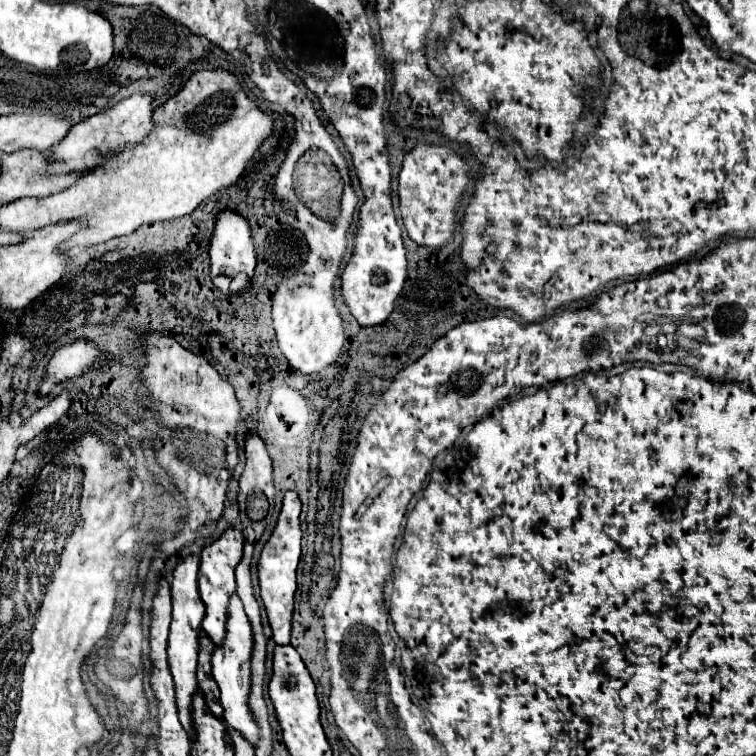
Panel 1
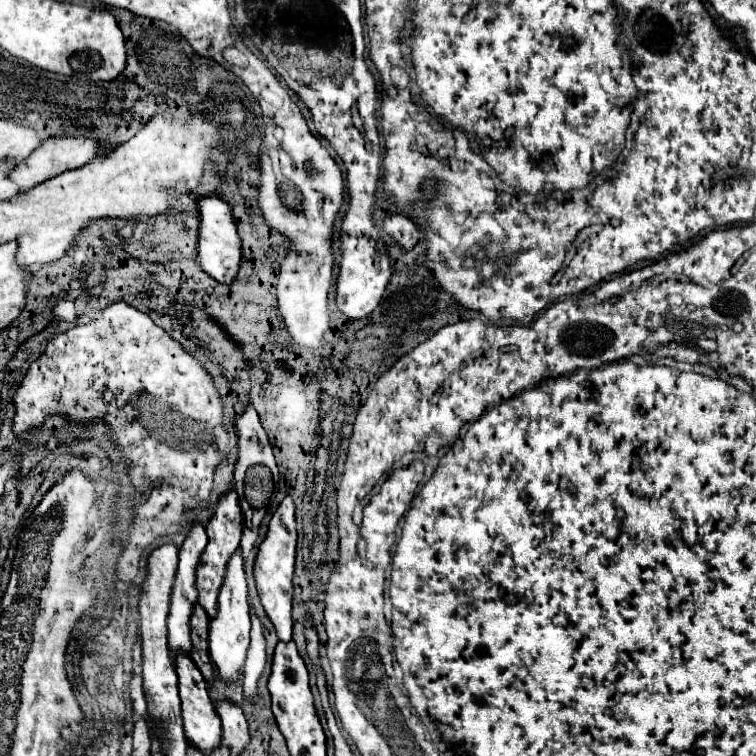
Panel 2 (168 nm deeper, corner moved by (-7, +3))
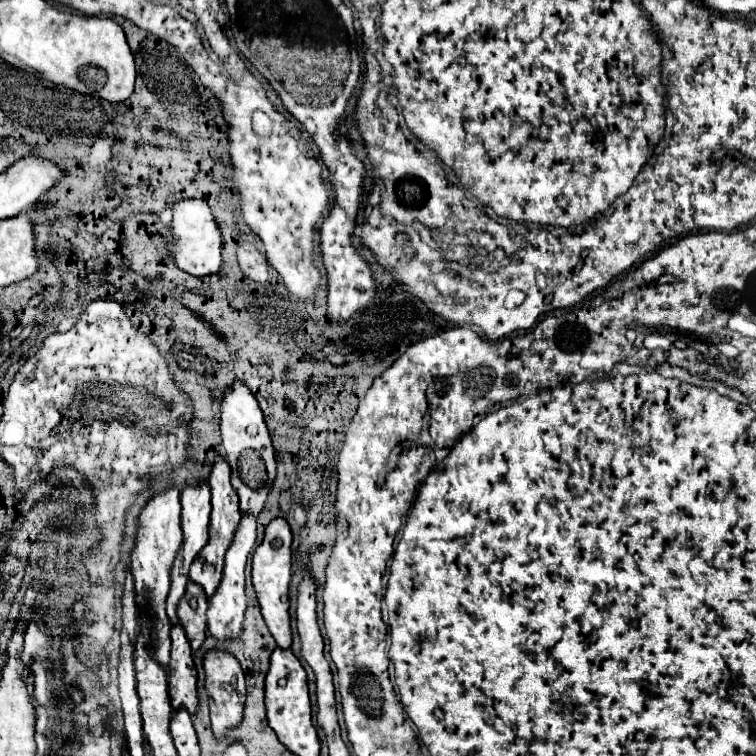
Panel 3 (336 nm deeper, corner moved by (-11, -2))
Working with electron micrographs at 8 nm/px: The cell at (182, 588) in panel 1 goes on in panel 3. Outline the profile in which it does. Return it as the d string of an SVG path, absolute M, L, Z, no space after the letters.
M200 482L196 486L184 486L180 492L180 504L182 504L182 546L180 552L176 554L176 564L172 566L172 580L170 580L170 594L166 600L166 612L172 624L178 624L178 616L176 616L176 604L180 602L180 598L184 596L186 584L190 582L188 578L188 568L192 564L192 560L196 558L196 554L206 546L208 542L208 522L210 522L210 488L206 482Z

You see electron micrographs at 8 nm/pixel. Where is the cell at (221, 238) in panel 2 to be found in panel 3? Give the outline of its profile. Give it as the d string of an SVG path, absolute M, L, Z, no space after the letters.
M178 200L172 204L172 220L170 220L170 258L172 262L192 276L208 276L216 274L222 266L220 254L220 230L214 222L212 210L204 200Z

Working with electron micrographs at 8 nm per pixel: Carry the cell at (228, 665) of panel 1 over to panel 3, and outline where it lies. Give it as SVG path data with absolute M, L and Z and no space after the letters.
M242 514L240 524L236 528L236 536L234 536L234 540L232 540L228 552L226 552L220 588L216 588L216 592L208 600L208 610L206 610L208 632L214 638L232 638L232 636L240 636L240 632L242 632L242 620L244 620L244 610L246 610L244 566L246 566L250 550L254 548L254 542L256 542L256 518Z

